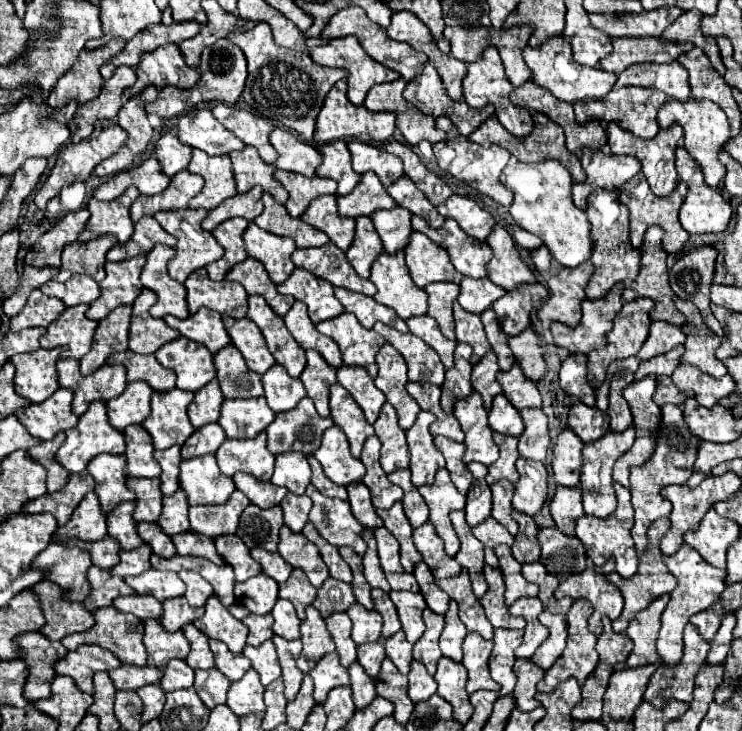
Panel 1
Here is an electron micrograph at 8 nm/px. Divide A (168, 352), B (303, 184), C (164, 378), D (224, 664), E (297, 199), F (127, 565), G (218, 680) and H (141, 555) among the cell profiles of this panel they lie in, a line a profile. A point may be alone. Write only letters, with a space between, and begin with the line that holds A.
A
B E
C
D
F H
G

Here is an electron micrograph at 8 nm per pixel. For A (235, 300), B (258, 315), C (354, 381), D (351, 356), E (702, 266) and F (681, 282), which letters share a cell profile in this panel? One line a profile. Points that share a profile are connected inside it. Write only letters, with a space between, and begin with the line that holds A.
A
B
C
D
E F

